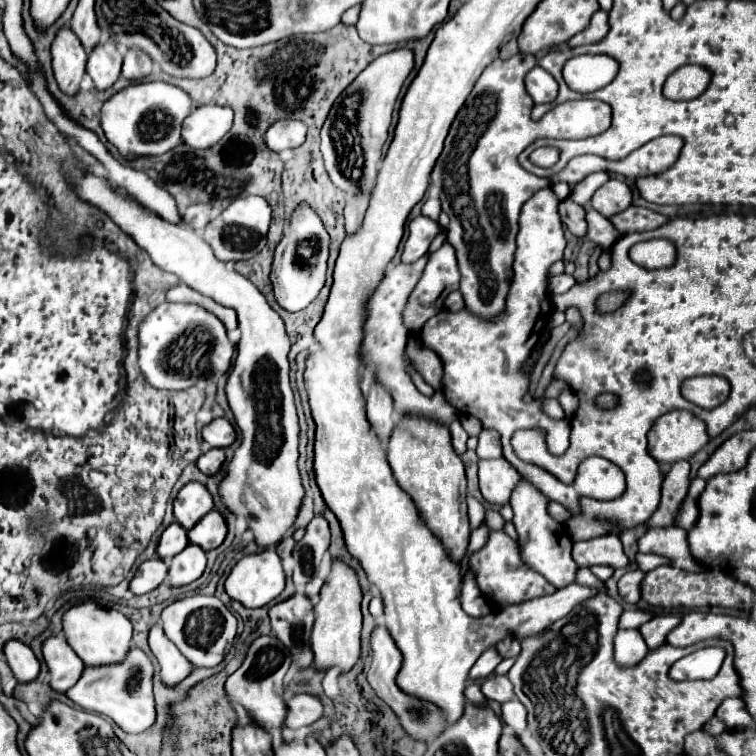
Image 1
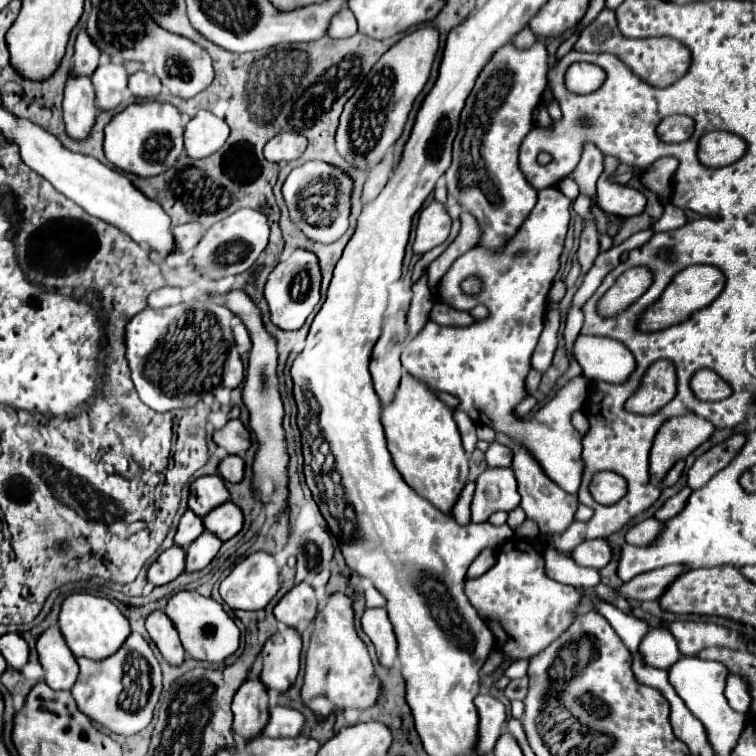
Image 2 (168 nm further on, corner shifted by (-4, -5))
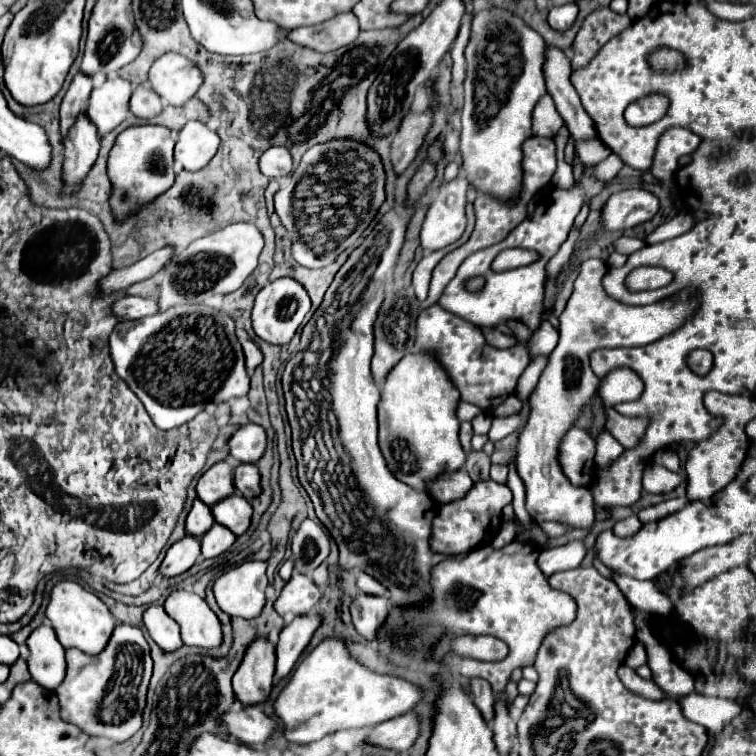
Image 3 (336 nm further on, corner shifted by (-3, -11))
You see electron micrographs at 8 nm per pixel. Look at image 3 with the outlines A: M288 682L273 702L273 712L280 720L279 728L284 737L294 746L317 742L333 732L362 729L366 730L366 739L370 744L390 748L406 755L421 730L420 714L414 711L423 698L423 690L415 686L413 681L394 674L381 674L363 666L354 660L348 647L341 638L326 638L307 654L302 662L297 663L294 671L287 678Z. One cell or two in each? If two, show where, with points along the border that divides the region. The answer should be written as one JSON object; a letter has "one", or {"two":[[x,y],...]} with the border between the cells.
{"A":{"two":[[413,711],[407,711],[391,719],[381,721],[366,730]]}}

